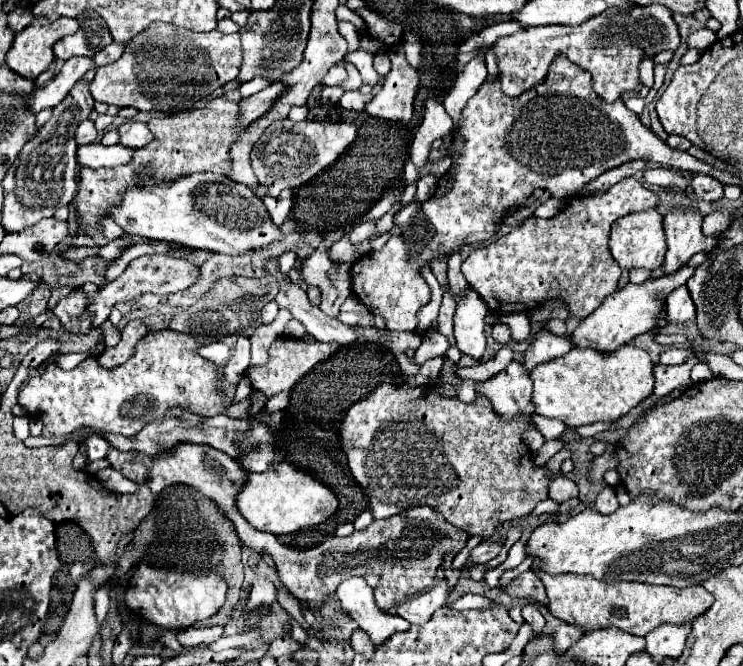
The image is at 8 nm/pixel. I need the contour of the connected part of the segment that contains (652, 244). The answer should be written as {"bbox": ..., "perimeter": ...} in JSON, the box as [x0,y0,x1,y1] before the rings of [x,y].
{"bbox":[610,209,666,271],"perimeter":[[[656,209],[630,213],[612,225],[610,251],[622,269],[648,269],[654,271],[662,265],[666,253],[666,235],[662,227],[662,215]]]}

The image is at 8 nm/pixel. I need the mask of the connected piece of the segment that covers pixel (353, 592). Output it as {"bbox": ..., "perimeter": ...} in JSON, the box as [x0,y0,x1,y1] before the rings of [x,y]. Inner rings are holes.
{"bbox":[338,577,410,647],"perimeter":[[[352,577],[340,583],[338,599],[362,631],[368,633],[374,647],[380,647],[398,631],[408,631],[410,623],[398,615],[386,615],[376,609],[372,587],[362,577]]]}

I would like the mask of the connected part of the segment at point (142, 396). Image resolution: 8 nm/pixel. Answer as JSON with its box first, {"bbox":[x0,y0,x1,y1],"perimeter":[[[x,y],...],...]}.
{"bbox":[18,329,250,437],"perimeter":[[[164,329],[140,339],[132,357],[114,369],[100,367],[96,359],[86,359],[72,371],[50,363],[46,371],[34,373],[28,383],[20,387],[18,405],[26,407],[32,419],[44,423],[42,437],[68,435],[80,427],[136,435],[146,423],[178,405],[204,417],[224,413],[236,419],[248,419],[250,399],[224,407],[224,397],[214,391],[220,379],[218,369],[212,361],[196,353],[198,347],[200,343],[196,343],[194,337]]]}

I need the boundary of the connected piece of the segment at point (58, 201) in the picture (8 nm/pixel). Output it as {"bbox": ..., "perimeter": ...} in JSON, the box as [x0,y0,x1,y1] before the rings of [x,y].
{"bbox":[2,69,94,231],"perimeter":[[[94,69],[84,73],[84,79],[72,87],[62,103],[54,107],[52,117],[46,125],[40,127],[38,135],[26,143],[20,151],[18,161],[12,163],[8,175],[2,181],[4,187],[4,209],[2,209],[2,225],[6,231],[22,231],[44,217],[52,217],[56,207],[70,205],[76,193],[76,127],[88,119],[94,109],[94,99],[88,91],[88,85],[94,77]]]}

